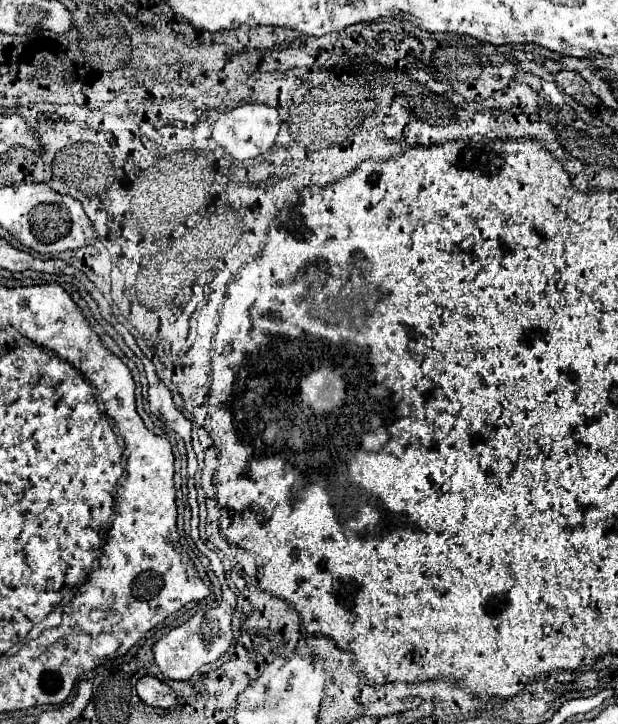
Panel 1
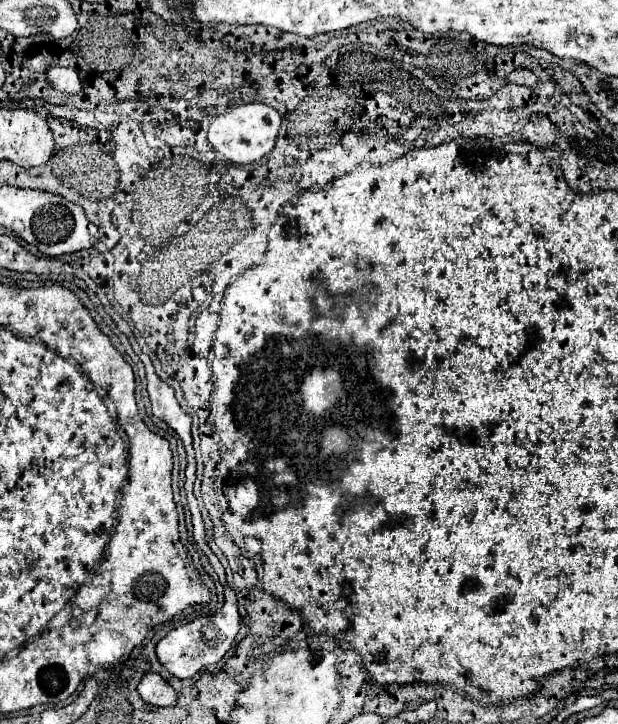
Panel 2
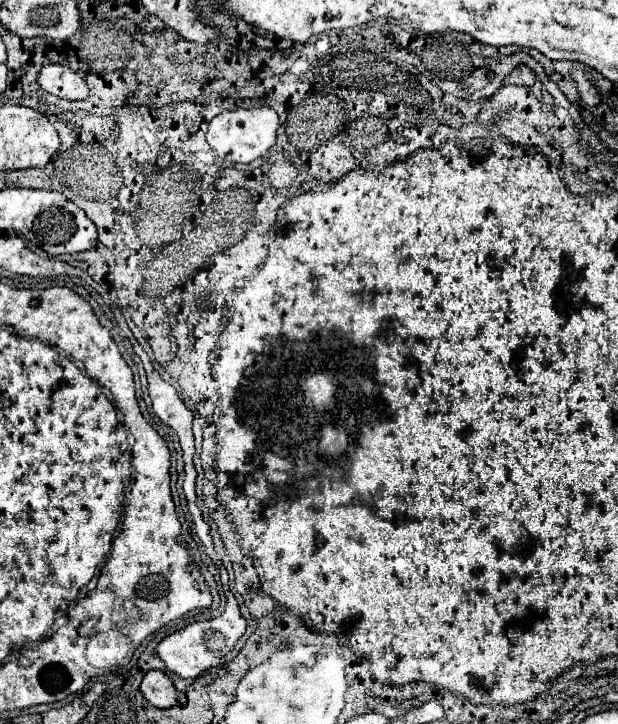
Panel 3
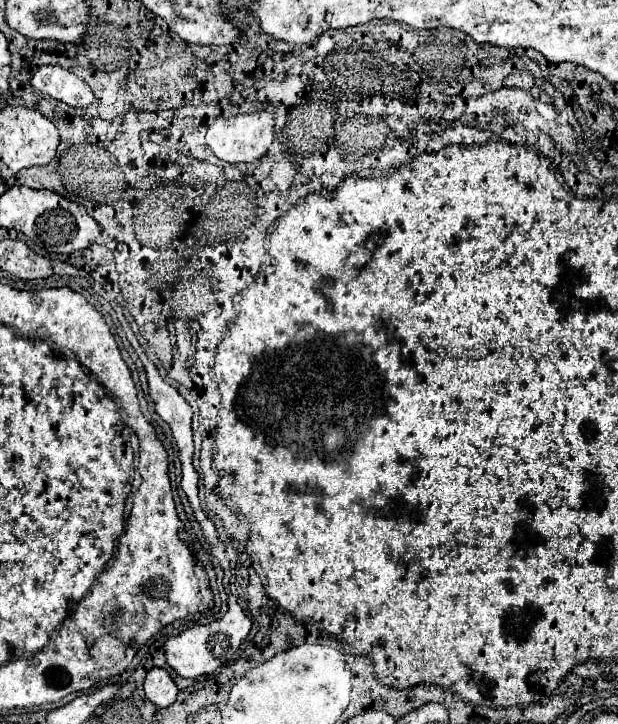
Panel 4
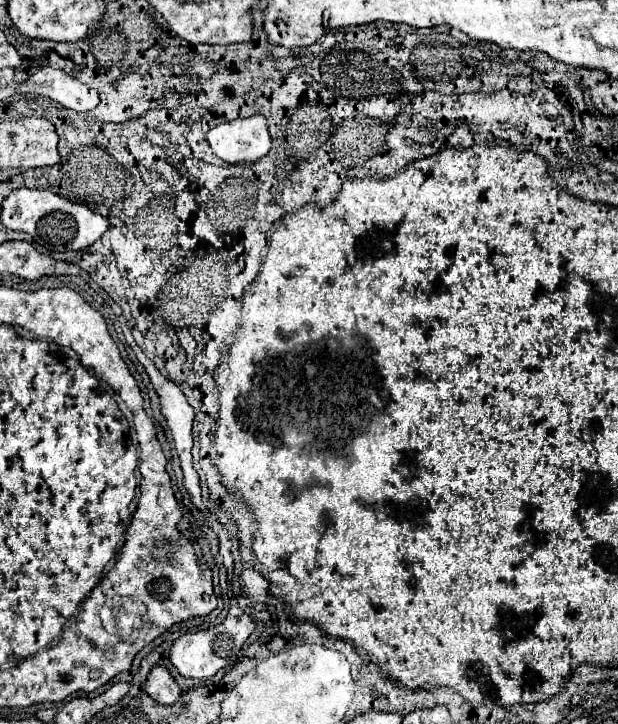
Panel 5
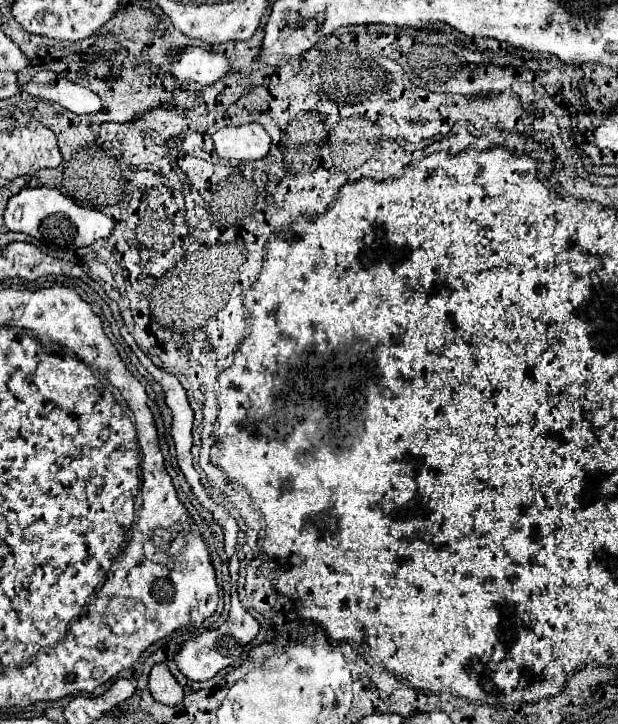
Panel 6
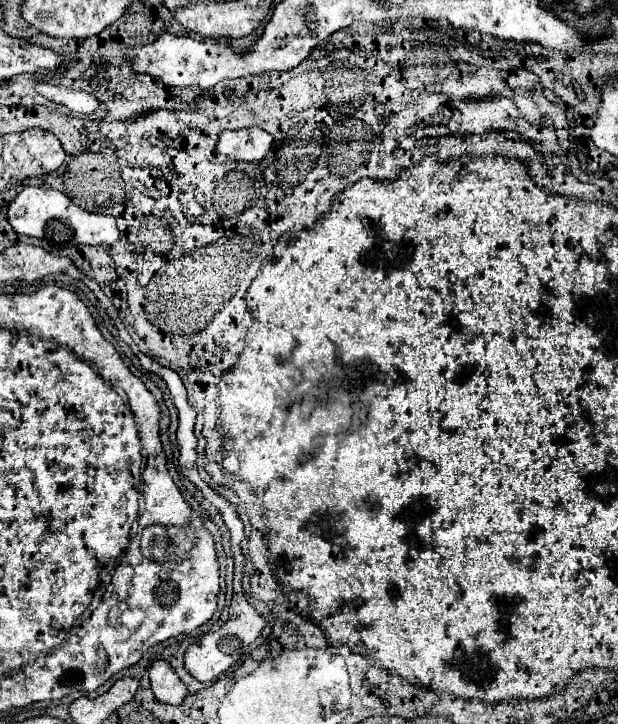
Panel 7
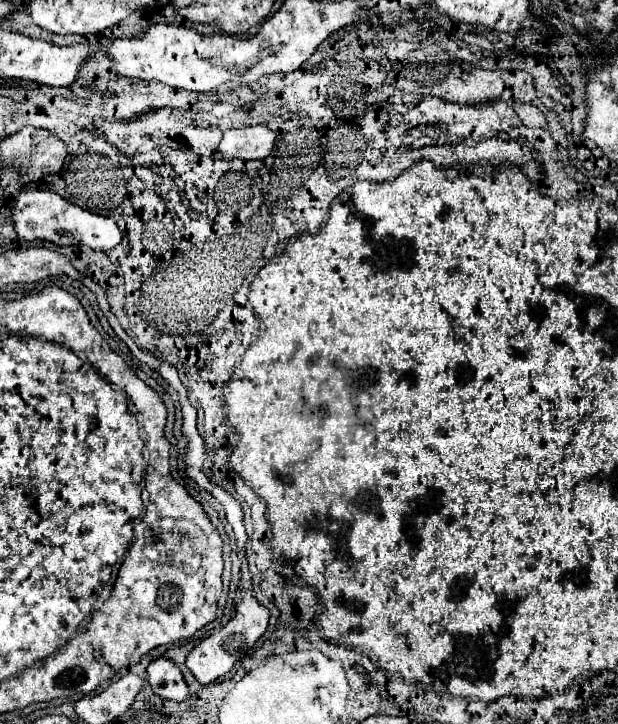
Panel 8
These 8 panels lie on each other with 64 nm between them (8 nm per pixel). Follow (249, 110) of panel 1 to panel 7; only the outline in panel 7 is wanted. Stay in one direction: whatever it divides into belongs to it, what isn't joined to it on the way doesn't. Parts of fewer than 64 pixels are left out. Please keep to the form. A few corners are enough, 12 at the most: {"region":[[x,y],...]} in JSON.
{"region":[[262,128],[224,130],[216,150],[230,160],[258,162],[274,138]]}

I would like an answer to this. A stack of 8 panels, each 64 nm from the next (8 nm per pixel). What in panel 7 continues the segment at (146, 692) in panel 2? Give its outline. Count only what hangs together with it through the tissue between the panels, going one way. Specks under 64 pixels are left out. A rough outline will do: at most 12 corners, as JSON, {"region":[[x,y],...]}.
{"region":[[168,662],[150,666],[150,688],[158,702],[182,704],[188,690]]}

